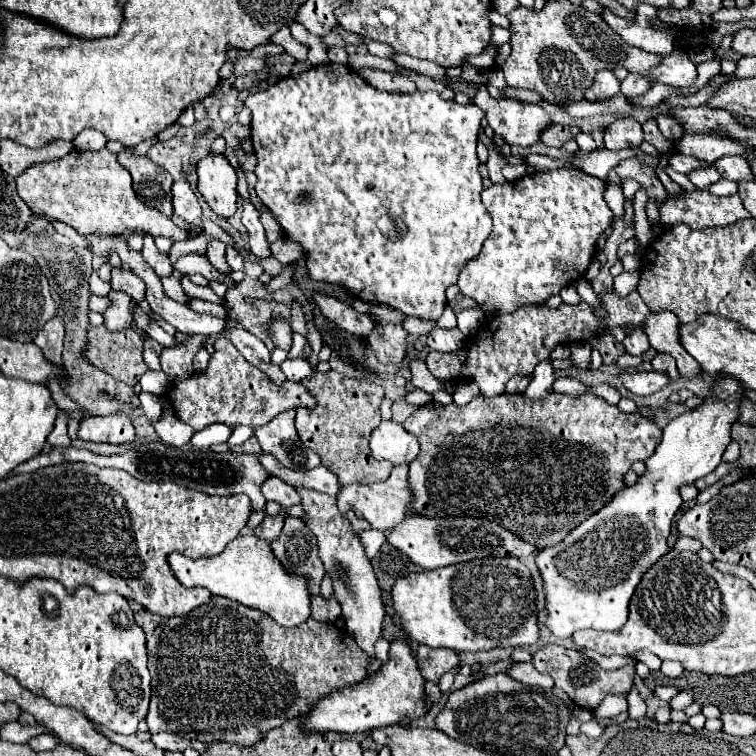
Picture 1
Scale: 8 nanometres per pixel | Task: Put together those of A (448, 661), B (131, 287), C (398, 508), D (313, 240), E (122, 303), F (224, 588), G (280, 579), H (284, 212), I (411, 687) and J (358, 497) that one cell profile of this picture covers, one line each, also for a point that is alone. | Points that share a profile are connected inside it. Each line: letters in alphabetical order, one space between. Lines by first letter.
A
B
C J
D H
E
F G
I

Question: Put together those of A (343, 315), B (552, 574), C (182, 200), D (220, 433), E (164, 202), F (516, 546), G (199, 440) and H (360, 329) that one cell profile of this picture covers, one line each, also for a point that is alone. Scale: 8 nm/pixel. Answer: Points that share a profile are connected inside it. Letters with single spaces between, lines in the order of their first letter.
A H
B
C
D G
E
F

